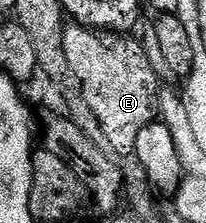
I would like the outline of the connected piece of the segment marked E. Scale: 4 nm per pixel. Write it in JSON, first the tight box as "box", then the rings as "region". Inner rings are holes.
{"box":[63,23,161,157],"region":[[[68,23],[63,30],[64,54],[71,67],[70,75],[80,84],[83,97],[89,102],[93,114],[101,124],[101,130],[105,132],[109,143],[118,154],[134,157],[137,138],[141,138],[141,130],[151,127],[157,116],[156,100],[158,98],[161,79],[147,52],[132,37],[127,34],[84,28],[81,24]]]}

